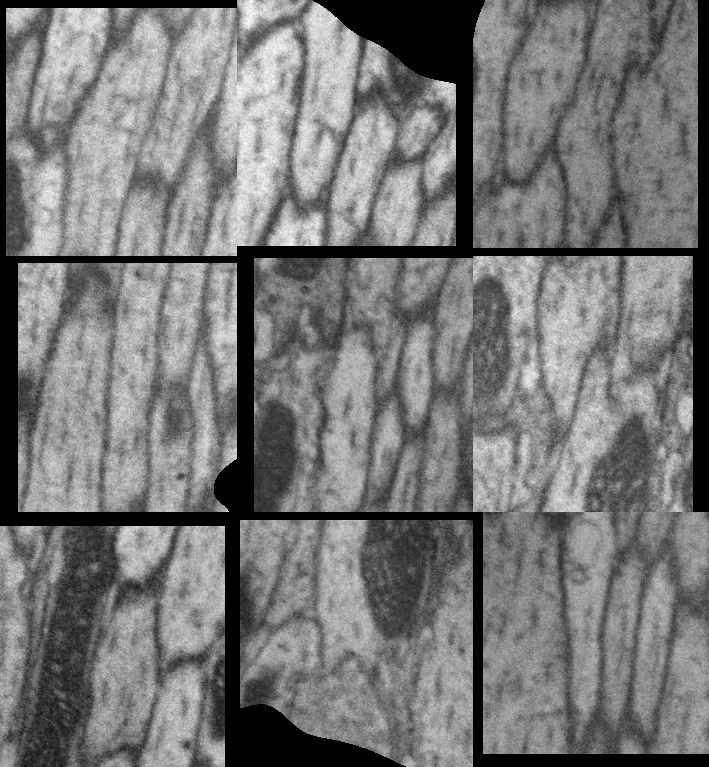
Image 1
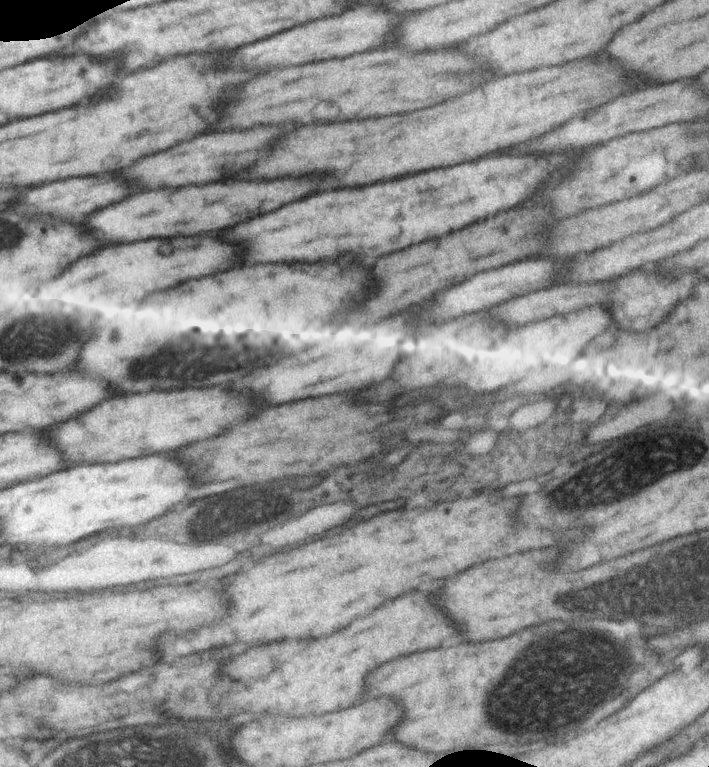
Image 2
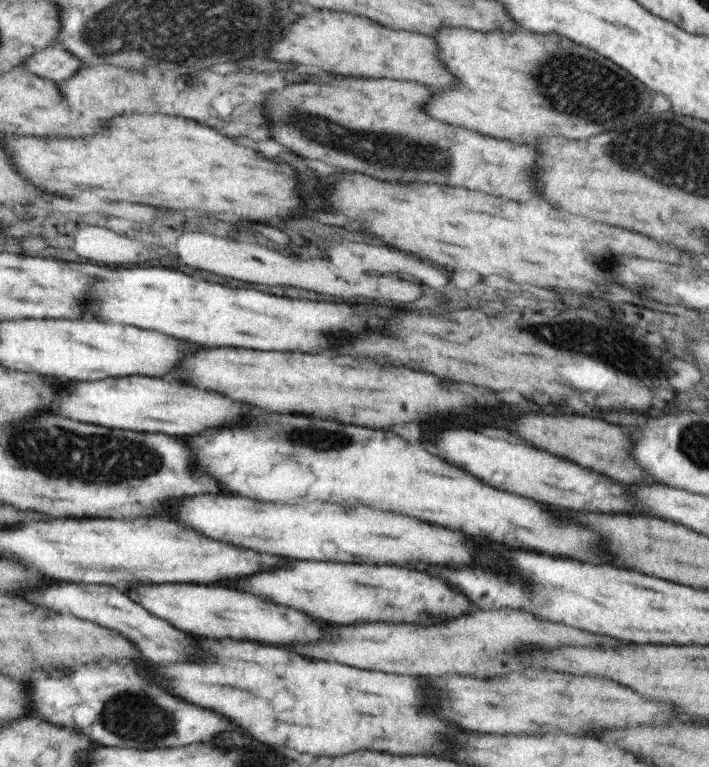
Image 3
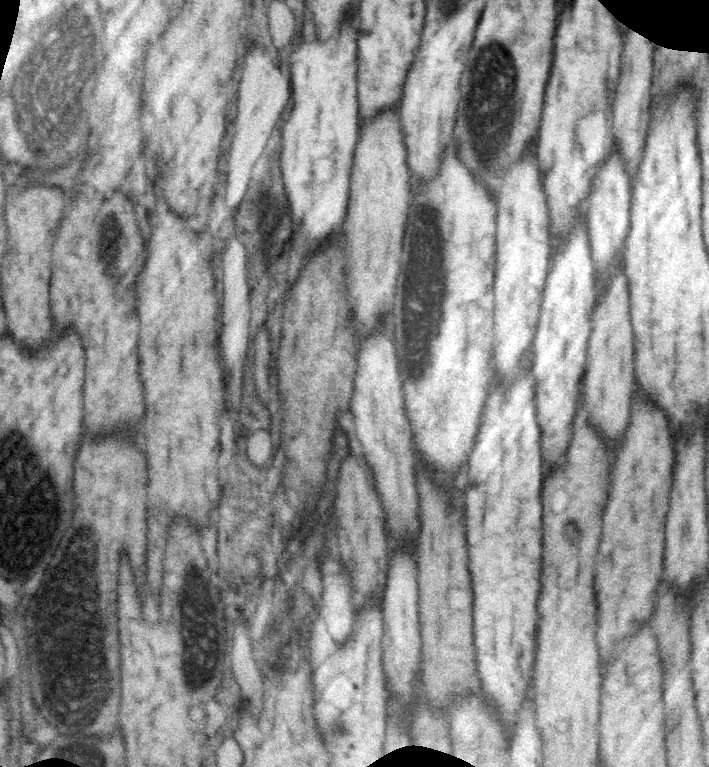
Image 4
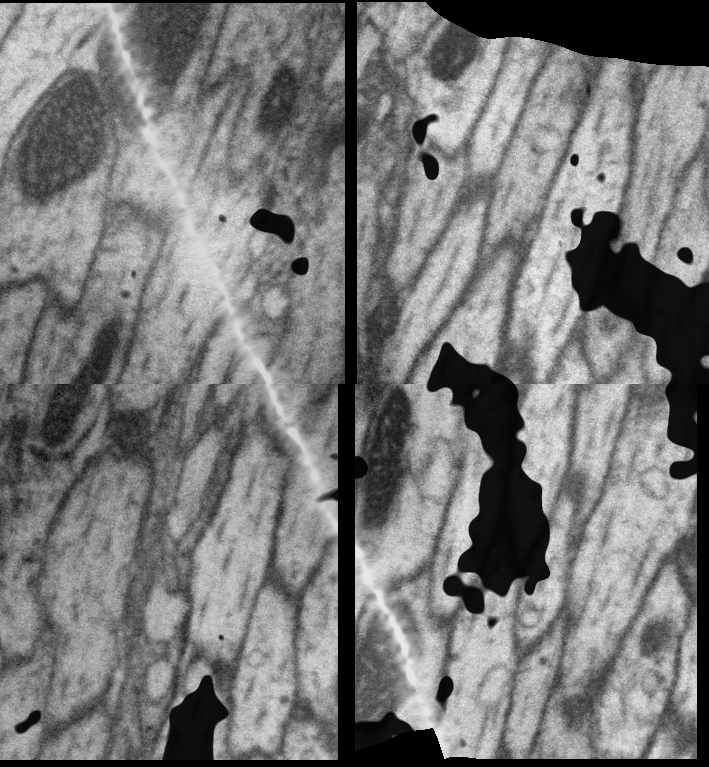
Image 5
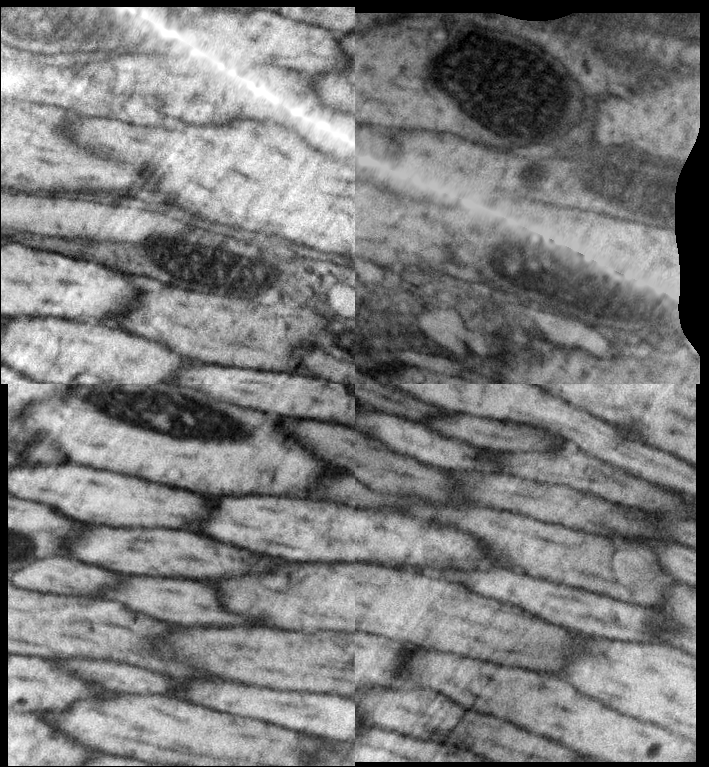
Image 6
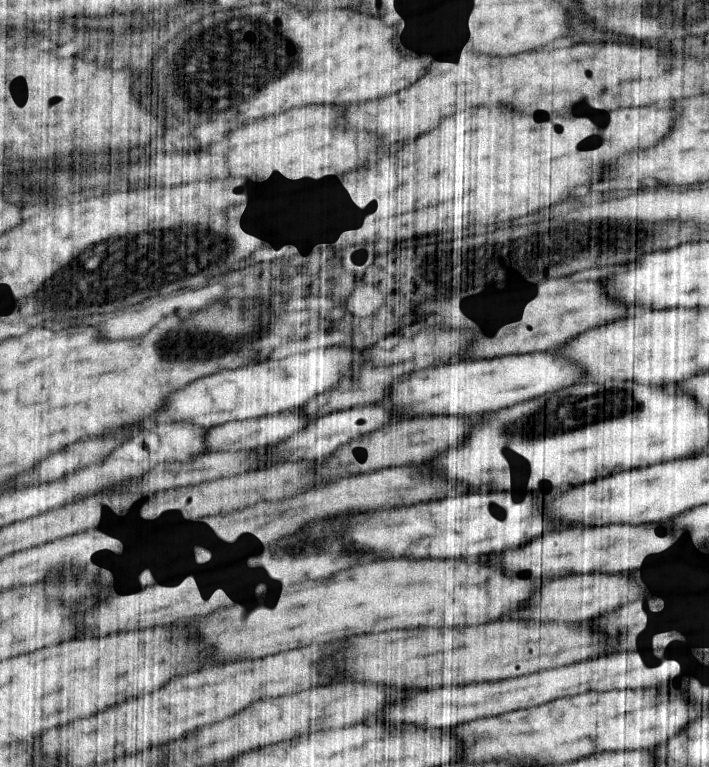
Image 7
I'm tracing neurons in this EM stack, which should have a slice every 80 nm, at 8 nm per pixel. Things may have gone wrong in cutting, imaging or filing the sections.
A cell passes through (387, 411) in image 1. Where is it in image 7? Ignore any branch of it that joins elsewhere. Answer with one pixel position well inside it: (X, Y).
(255, 434)

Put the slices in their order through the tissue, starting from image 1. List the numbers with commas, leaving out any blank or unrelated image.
1, 7, 6, 2, 4, 5, 3

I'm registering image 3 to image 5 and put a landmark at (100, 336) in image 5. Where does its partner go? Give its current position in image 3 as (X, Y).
(374, 140)

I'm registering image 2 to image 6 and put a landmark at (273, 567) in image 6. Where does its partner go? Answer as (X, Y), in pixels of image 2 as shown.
(251, 199)

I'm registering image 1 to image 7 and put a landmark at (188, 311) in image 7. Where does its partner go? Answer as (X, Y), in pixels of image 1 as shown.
(679, 508)

